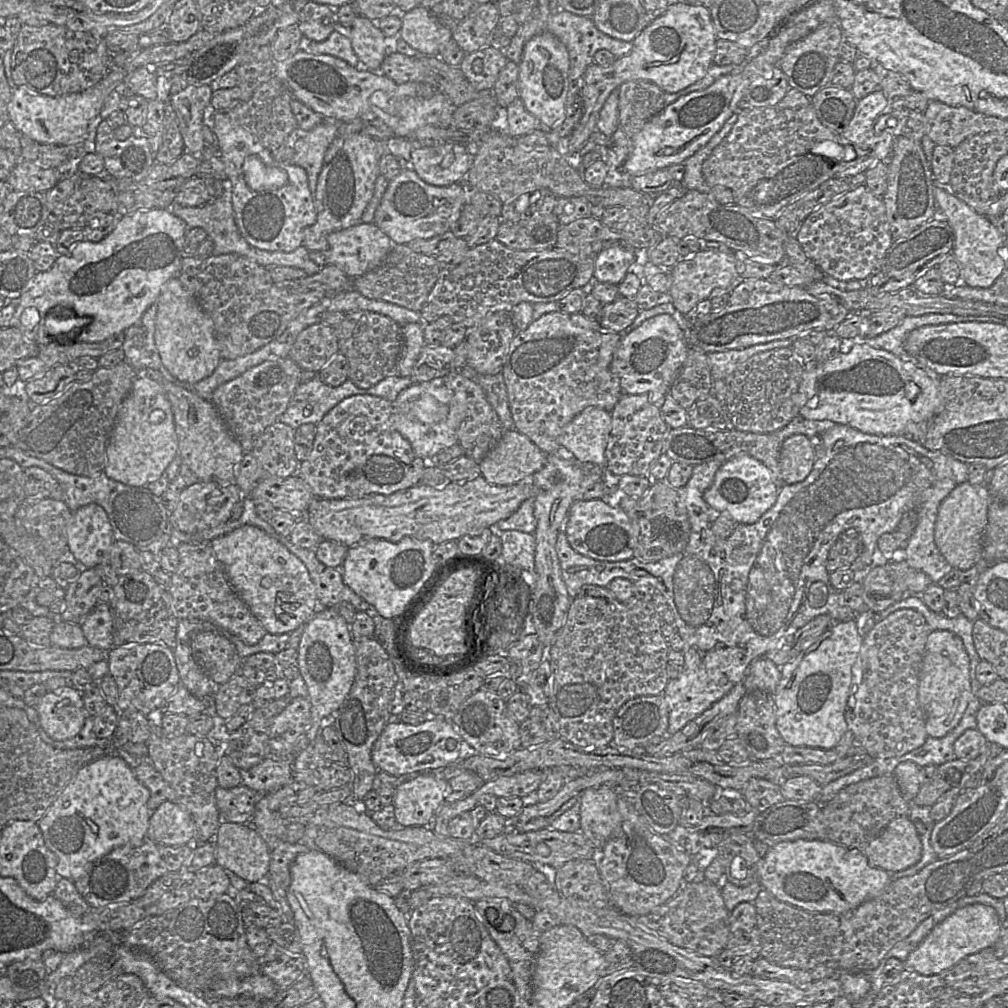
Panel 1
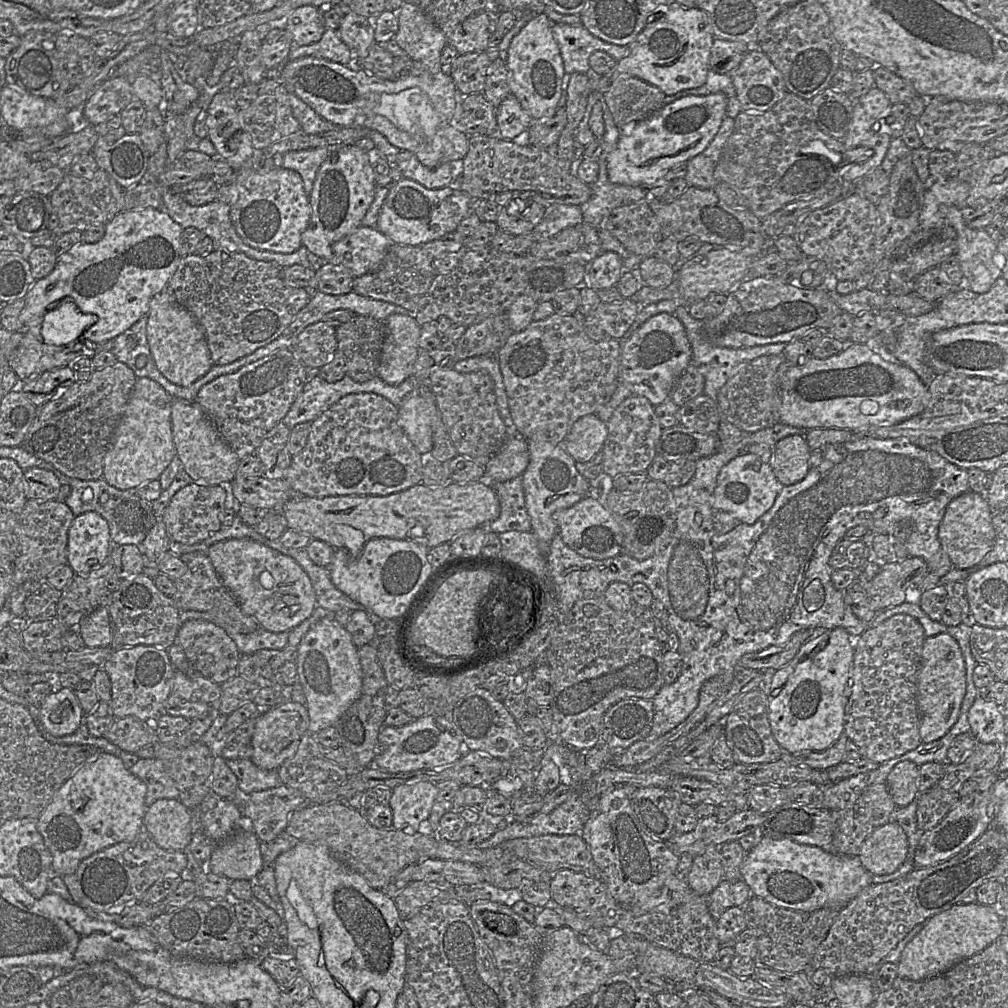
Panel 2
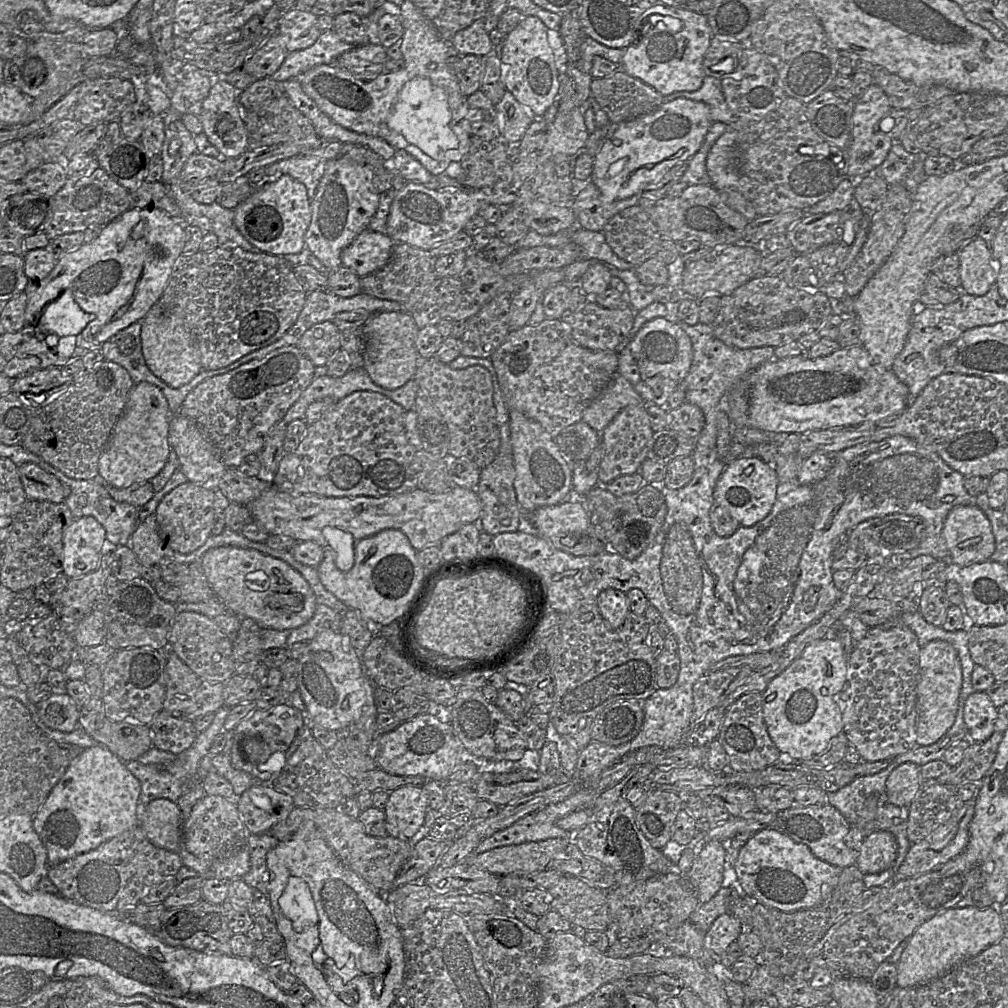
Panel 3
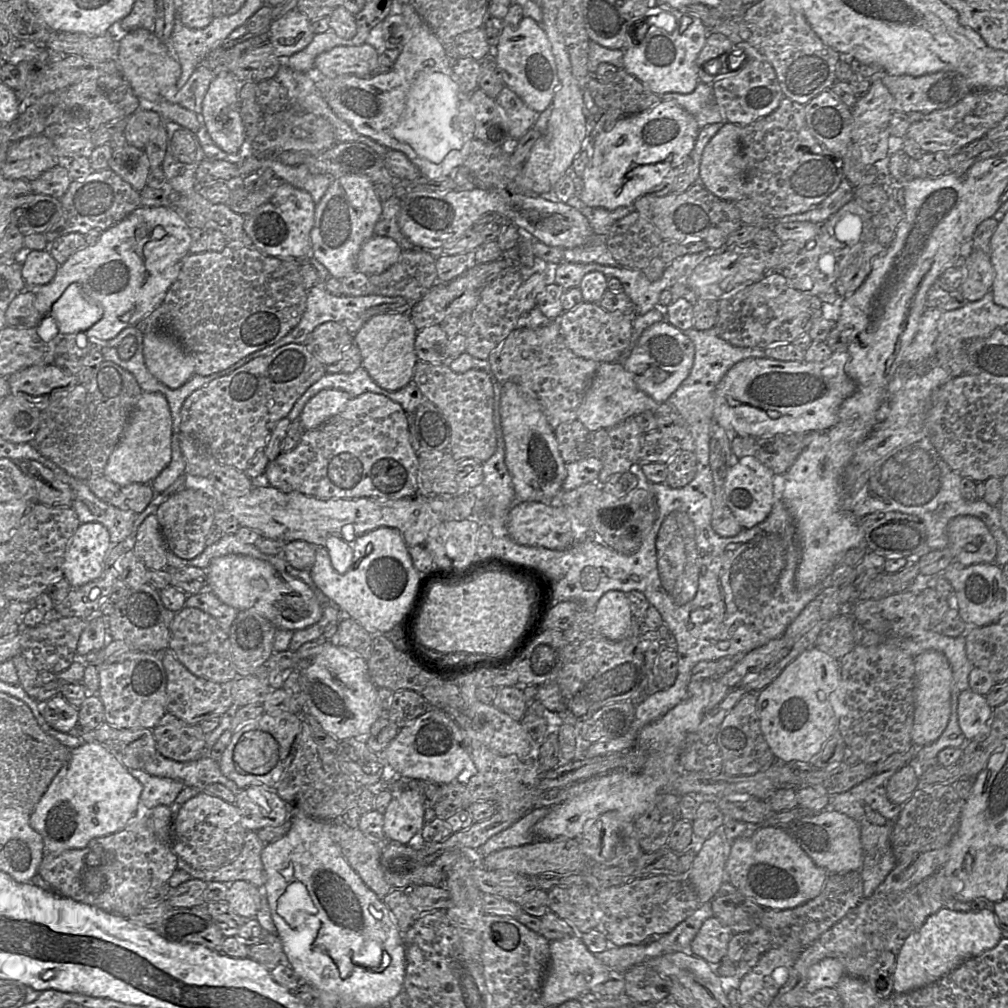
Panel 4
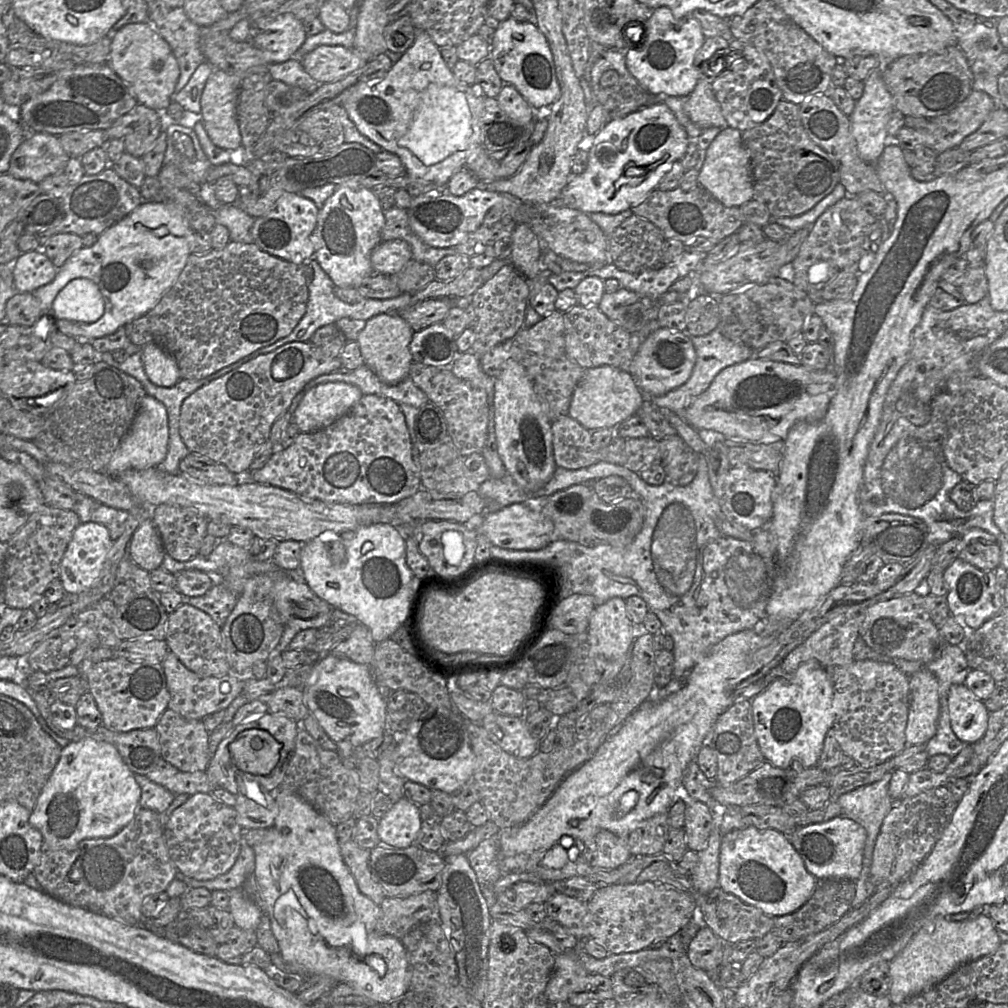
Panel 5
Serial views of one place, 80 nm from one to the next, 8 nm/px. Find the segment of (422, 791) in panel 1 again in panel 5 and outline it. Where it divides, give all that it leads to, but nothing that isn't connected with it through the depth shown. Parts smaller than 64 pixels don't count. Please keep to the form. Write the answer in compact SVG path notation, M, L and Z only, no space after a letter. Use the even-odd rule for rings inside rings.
M403 796L379 818L377 834L380 843L407 848L415 842L421 824L419 806Z

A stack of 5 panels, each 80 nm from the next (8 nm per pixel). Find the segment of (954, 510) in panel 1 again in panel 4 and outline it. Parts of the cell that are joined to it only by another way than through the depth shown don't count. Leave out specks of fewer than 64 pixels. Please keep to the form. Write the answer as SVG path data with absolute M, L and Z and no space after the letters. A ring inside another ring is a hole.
M975 516L954 517L947 526L954 561L964 566L995 563L997 544L985 523Z

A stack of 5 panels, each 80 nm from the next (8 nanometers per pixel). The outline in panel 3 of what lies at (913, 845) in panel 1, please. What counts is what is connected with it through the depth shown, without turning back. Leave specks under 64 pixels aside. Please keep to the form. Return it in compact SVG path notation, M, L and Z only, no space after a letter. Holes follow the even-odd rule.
M873 831L860 845L855 865L863 874L880 873L893 865L897 852L897 841L891 832Z

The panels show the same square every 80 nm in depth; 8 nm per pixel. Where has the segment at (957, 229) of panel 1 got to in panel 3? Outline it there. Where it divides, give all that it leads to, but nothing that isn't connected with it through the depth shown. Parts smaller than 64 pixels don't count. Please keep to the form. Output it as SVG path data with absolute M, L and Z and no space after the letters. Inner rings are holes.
M976 236L956 253L960 259L962 292L974 296L985 295L997 278L992 267L992 253L986 242Z

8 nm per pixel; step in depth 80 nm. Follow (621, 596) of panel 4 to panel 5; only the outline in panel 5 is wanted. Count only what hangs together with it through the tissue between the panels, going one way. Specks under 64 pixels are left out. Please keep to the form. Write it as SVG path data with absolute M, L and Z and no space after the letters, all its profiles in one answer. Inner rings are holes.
M613 597L596 606L589 619L587 635L594 655L616 660L627 654L634 638L633 624L627 616L625 600Z

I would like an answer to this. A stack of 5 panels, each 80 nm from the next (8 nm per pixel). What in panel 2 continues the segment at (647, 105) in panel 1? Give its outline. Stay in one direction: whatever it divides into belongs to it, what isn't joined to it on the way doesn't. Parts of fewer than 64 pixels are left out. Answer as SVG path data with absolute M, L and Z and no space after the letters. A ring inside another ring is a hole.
M630 75L616 77L603 100L619 128L644 120L659 111L665 104L665 94L656 86Z

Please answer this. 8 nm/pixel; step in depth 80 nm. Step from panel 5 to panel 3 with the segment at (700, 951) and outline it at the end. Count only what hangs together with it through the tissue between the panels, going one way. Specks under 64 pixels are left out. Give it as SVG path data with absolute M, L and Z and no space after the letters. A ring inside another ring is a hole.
M726 912L719 916L705 933L705 948L716 957L720 957L743 931L744 927L741 922Z

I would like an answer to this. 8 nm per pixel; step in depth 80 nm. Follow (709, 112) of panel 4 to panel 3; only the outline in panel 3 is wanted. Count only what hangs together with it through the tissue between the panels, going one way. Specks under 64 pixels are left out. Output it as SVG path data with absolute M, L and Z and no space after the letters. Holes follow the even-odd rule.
M705 76L700 89L671 93L664 96L664 102L670 102L677 98L686 98L707 104L712 122L722 122L729 125L737 120L726 104L720 79Z

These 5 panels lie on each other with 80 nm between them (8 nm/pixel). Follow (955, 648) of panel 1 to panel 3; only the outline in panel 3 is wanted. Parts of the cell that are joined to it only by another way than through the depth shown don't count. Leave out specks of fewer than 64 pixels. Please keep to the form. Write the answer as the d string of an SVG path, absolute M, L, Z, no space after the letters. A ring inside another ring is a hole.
M934 640L921 648L916 685L918 746L936 743L951 728L956 718L962 680L961 663L957 651L950 643Z

